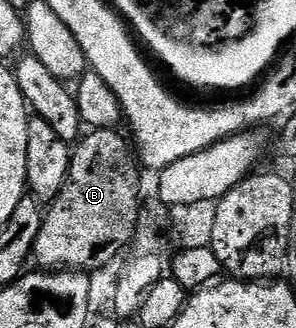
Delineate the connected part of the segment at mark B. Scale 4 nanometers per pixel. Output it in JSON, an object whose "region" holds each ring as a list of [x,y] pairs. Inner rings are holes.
{"region":[[[93,129],[88,132],[72,148],[71,158],[69,160],[69,176],[65,178],[65,184],[57,198],[52,200],[52,203],[45,211],[45,220],[39,229],[39,237],[33,246],[33,255],[38,259],[40,266],[45,269],[68,269],[70,271],[83,271],[86,273],[93,273],[96,267],[105,267],[125,246],[128,248],[134,242],[135,232],[139,226],[139,215],[135,212],[129,211],[129,147],[125,144],[125,139],[120,135],[120,130],[117,129]]]}

